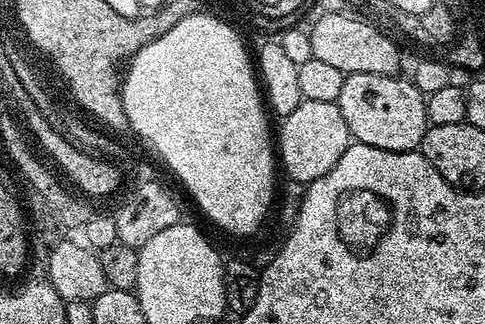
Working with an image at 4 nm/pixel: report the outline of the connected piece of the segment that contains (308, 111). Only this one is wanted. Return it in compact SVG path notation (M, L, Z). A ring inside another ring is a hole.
M301 100L298 108L290 112L279 123L278 130L278 162L296 182L307 184L326 176L338 160L342 160L342 152L350 144L350 135L346 128L346 120L342 120L342 112L335 102L326 100Z

